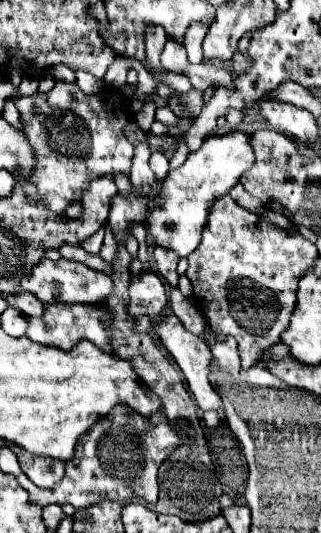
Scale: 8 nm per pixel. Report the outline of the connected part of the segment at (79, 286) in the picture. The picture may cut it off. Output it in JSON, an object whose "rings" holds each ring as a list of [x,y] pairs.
{"rings":[[[40,260],[34,268],[32,274],[22,278],[22,290],[36,294],[44,304],[50,302],[64,302],[64,304],[102,304],[106,296],[114,290],[114,282],[110,276],[88,268],[86,264],[72,262],[72,260]]]}

